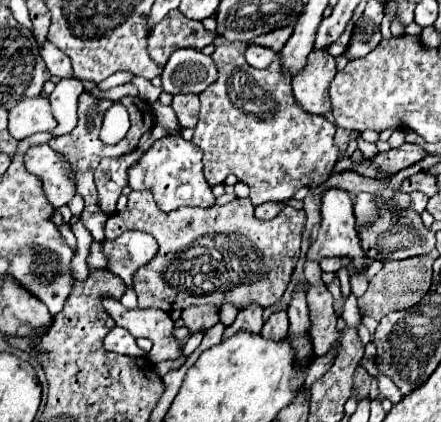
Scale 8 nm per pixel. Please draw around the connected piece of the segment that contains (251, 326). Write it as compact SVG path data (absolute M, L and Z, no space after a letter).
M250 304L248 308L240 310L238 316L236 316L236 320L234 320L234 324L230 324L230 326L224 330L224 340L230 338L232 334L240 332L240 330L248 330L248 332L252 332L252 334L260 334L262 324L264 324L264 320L262 320L262 310L260 310L260 306Z

